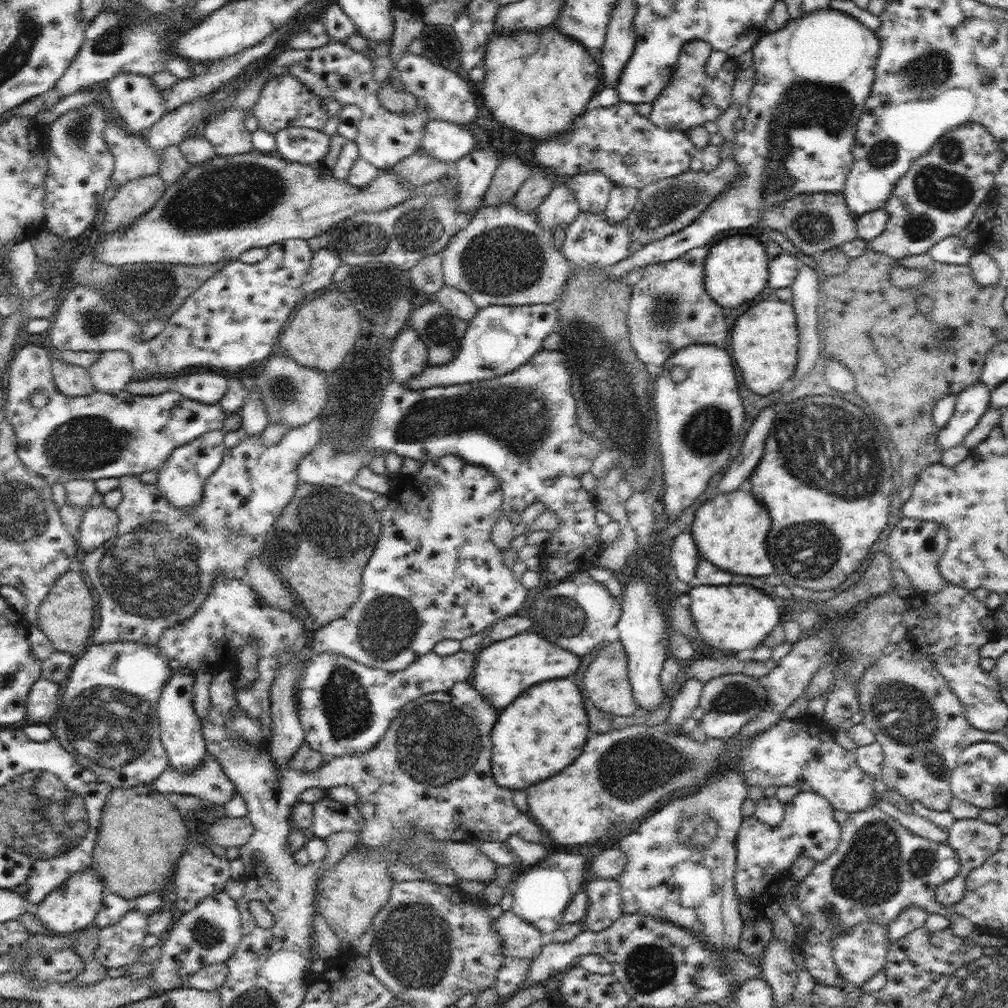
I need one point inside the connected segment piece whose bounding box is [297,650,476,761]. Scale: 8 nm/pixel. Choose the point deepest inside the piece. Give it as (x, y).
(357, 704)

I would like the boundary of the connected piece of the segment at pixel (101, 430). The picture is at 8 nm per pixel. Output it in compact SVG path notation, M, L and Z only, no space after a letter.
M25 346L18 353L13 355L13 359L7 366L5 377L6 383L6 404L4 407L5 418L12 424L16 435L16 446L18 447L18 458L22 463L34 471L38 475L44 476L48 484L56 483L66 484L72 479L88 479L91 481L100 480L100 478L120 478L120 476L140 475L143 472L151 471L159 468L166 460L170 453L180 446L184 446L187 442L198 438L208 432L223 429L224 419L228 416L226 411L220 407L220 403L206 404L197 400L192 400L187 396L180 394L178 391L171 388L170 390L157 395L137 395L128 392L127 390L118 393L110 394L94 389L92 393L86 396L66 396L56 388L56 383L52 374L51 362L48 359L48 351L40 346Z

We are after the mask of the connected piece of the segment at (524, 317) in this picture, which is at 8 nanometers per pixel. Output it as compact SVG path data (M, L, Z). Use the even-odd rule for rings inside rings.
M531 304L521 306L490 305L478 309L468 322L468 328L460 343L460 351L448 364L426 365L426 369L412 377L408 384L412 390L436 386L454 386L504 376L526 364L544 348L544 339L558 328L556 304Z

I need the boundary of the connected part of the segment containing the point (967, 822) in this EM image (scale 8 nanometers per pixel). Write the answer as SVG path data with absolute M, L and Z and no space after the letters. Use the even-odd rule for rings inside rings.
M980 817L977 818L962 818L956 819L952 826L948 828L948 844L956 851L958 855L961 870L966 874L970 873L972 869L978 868L982 865L992 853L996 852L996 849L1000 847L1000 841L1002 841L1004 834L996 823L984 822Z

